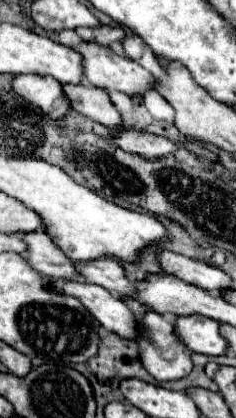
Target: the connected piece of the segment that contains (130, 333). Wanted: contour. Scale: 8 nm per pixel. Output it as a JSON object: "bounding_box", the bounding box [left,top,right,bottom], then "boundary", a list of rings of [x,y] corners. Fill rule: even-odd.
{"bounding_box":[49,281,137,339],"boundary":[[[49,281],[51,289],[59,289],[59,293],[67,293],[83,303],[91,311],[91,315],[109,331],[125,337],[125,339],[137,339],[137,321],[133,319],[133,313],[125,307],[121,299],[115,299],[107,289],[93,285],[93,283],[81,283],[81,281]]]}

